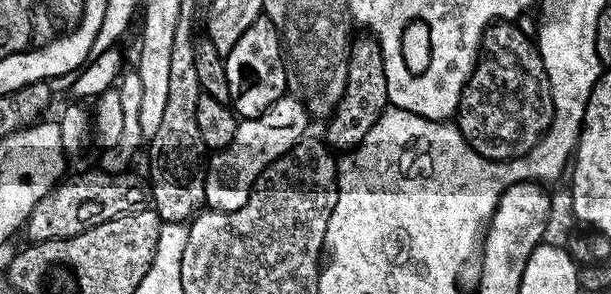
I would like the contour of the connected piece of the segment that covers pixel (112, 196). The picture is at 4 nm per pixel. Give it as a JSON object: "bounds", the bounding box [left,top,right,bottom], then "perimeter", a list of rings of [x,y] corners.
{"bounds":[24,170,148,241],"perimeter":[[[97,170],[98,172],[82,172],[79,176],[63,179],[54,185],[50,192],[32,206],[30,216],[24,225],[24,232],[30,235],[31,241],[39,240],[67,240],[84,230],[92,230],[104,222],[108,222],[117,216],[129,216],[131,212],[137,212],[147,203],[148,188],[145,183],[142,184],[134,176],[126,176],[125,171],[108,172]]]}

